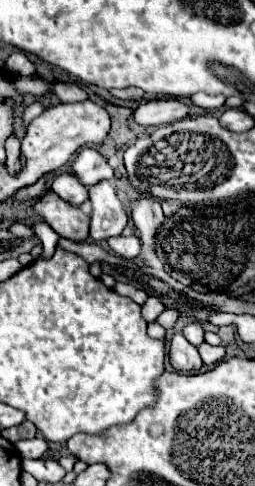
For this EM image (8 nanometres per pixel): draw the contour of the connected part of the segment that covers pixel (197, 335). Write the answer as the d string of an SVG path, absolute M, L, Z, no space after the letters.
M190 323L190 325L186 325L186 327L182 329L182 333L184 333L184 337L186 337L192 345L200 345L200 343L204 341L204 329L202 329L200 323Z

